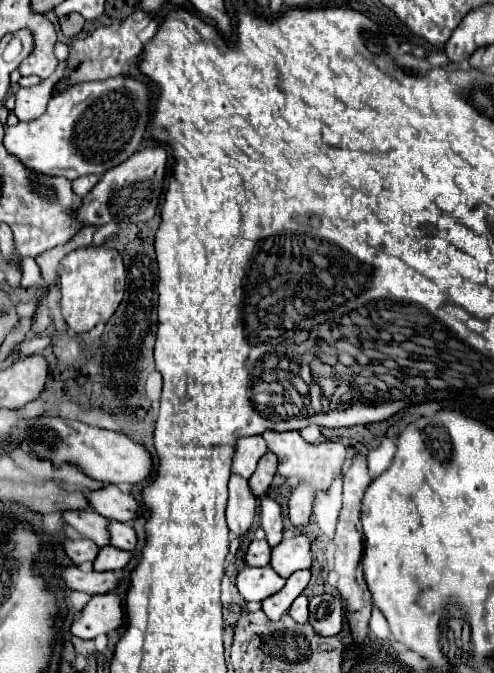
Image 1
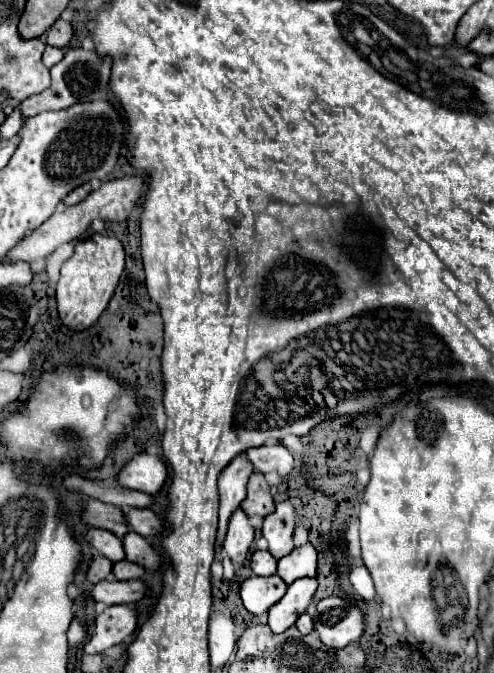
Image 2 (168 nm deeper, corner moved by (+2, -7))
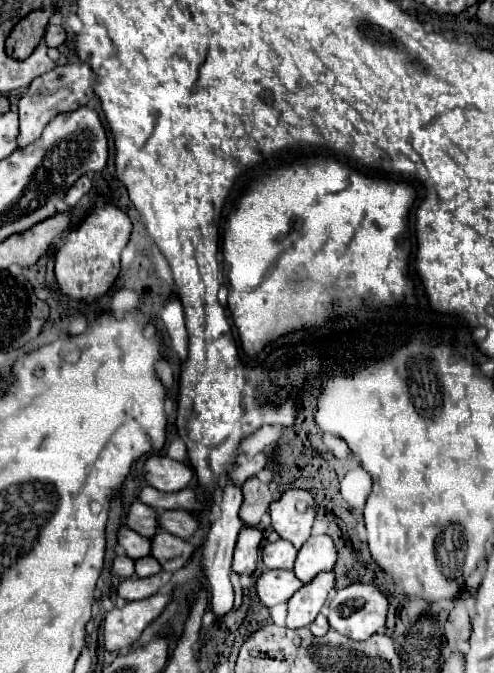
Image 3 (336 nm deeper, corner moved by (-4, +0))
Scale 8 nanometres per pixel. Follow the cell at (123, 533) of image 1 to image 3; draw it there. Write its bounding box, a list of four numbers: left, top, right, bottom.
[151,529,193,573]

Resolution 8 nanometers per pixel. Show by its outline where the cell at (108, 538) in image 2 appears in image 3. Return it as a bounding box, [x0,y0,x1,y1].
[117,527,151,559]

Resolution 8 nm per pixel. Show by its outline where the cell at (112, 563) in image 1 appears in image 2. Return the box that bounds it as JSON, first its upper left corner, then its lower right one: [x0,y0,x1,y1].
[113,560,145,580]

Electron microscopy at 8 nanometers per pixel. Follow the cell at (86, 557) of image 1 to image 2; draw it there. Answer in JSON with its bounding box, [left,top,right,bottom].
[87,556,113,584]

